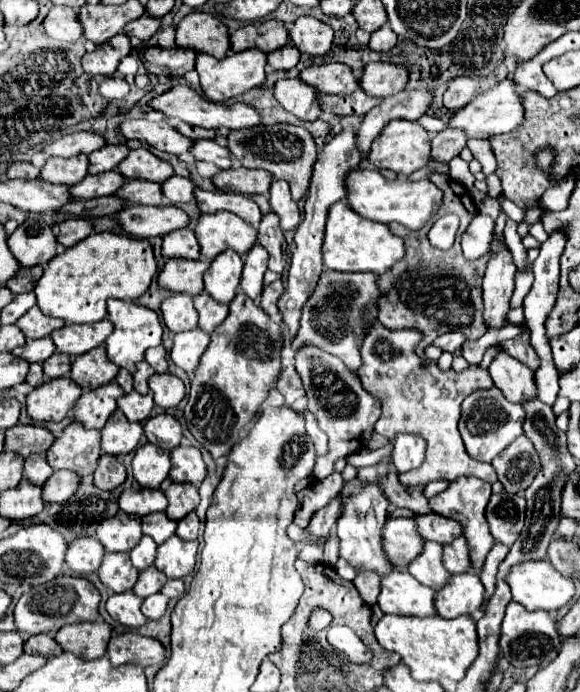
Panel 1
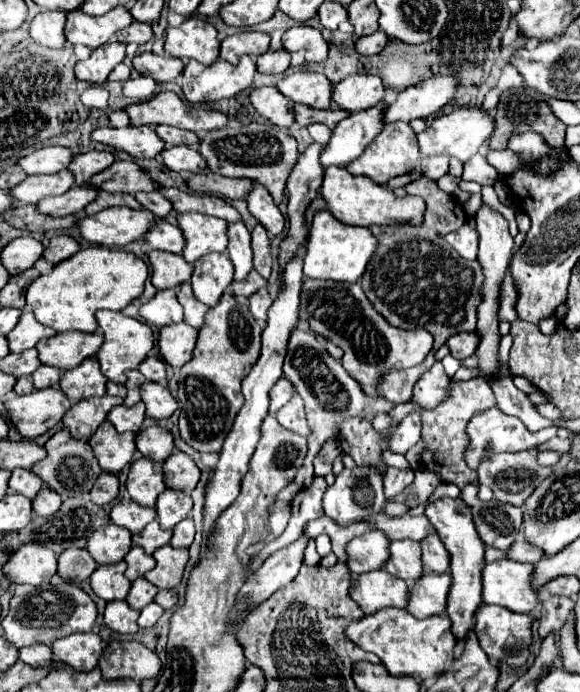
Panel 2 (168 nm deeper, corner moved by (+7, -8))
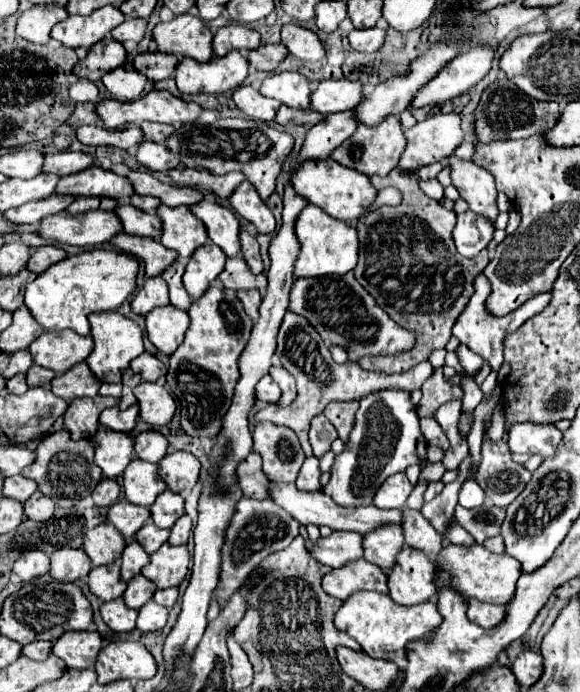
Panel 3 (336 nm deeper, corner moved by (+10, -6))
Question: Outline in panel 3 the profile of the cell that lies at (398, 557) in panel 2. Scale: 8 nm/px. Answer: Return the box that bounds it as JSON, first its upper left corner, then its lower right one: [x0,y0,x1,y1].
[364,525,404,571]

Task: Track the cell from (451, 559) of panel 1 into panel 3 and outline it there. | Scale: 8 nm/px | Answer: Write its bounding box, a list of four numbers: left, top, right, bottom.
[402,507,442,559]

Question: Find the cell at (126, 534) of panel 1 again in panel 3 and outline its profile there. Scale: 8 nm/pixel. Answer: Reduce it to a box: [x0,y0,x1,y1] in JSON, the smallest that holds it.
[82,523,126,567]

